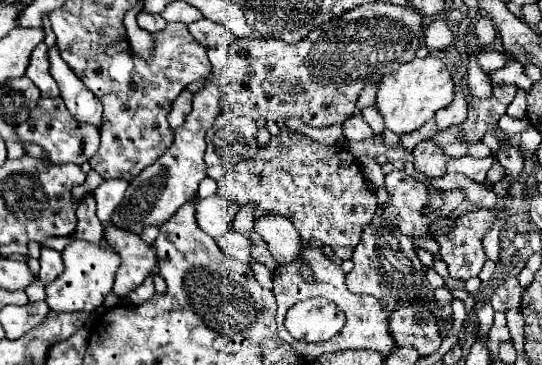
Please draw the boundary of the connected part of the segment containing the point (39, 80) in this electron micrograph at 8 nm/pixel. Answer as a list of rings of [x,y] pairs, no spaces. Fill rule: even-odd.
[[[44,41],[36,45],[36,49],[30,55],[26,77],[42,91],[42,97],[58,97],[60,89],[58,89],[58,83],[50,75],[50,63],[48,63],[46,51],[48,47]]]

